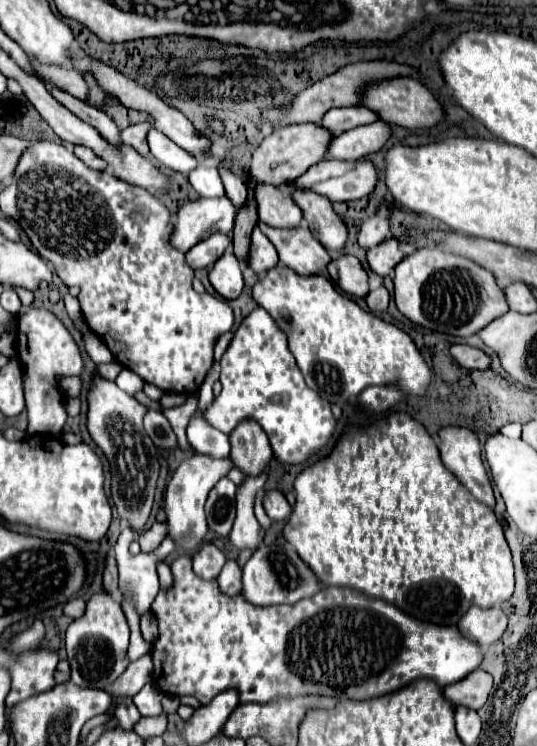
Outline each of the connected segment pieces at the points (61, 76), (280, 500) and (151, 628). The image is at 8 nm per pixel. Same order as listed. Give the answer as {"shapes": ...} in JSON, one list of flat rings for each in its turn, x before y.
{"shapes":[[[32,59,32,67,36,67,36,77,40,77,42,81,52,83,56,89,62,89,62,91,86,101,88,87,86,87,84,75,80,71,68,69,68,67,44,67,44,63,36,63,36,59]],[[266,491,264,509,272,521,282,521,282,519,288,519,290,515,290,505,280,491]],[[146,613,140,618,140,630,144,639,153,644,158,636,158,625,156,625,156,619,152,617,152,613]]]}

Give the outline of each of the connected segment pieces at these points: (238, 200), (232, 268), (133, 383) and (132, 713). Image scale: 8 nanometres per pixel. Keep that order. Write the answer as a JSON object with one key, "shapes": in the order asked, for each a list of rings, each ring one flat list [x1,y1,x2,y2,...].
{"shapes":[[[220,165,220,177,222,183,226,187,226,195,228,199,232,199,232,203,236,203,236,209,242,209,244,203,248,201,248,193,246,193,246,185,242,183,242,179,238,179,234,173,230,173,226,169,226,165]],[[222,255,208,273,208,279,218,295,224,299,236,299,244,287,238,259,234,255]],[[122,369,122,373,120,373,118,379,116,379,116,385,118,385,120,389,124,389,126,393,134,395,134,393,142,391,144,381,142,381,134,371,130,371,130,369]],[[122,697,122,699,116,699,114,717,118,719,120,727,124,727,124,729,132,729,132,727,134,727,134,723,140,719,140,713,138,713,136,705,132,703,132,697]]]}

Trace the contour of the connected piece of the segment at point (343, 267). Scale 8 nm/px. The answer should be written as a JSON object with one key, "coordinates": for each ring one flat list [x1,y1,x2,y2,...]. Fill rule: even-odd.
{"coordinates":[[340,255,338,259,330,261,328,273,344,293,354,297,368,295,368,273,354,255]]}

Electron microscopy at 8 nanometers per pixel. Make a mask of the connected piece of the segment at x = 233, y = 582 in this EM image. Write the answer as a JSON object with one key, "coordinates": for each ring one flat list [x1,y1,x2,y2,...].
{"coordinates":[[234,559,226,561,226,565,222,567,222,571,218,575,218,583,220,583,220,589,226,595,240,593,240,587,242,587,242,569,240,569,240,565]]}

